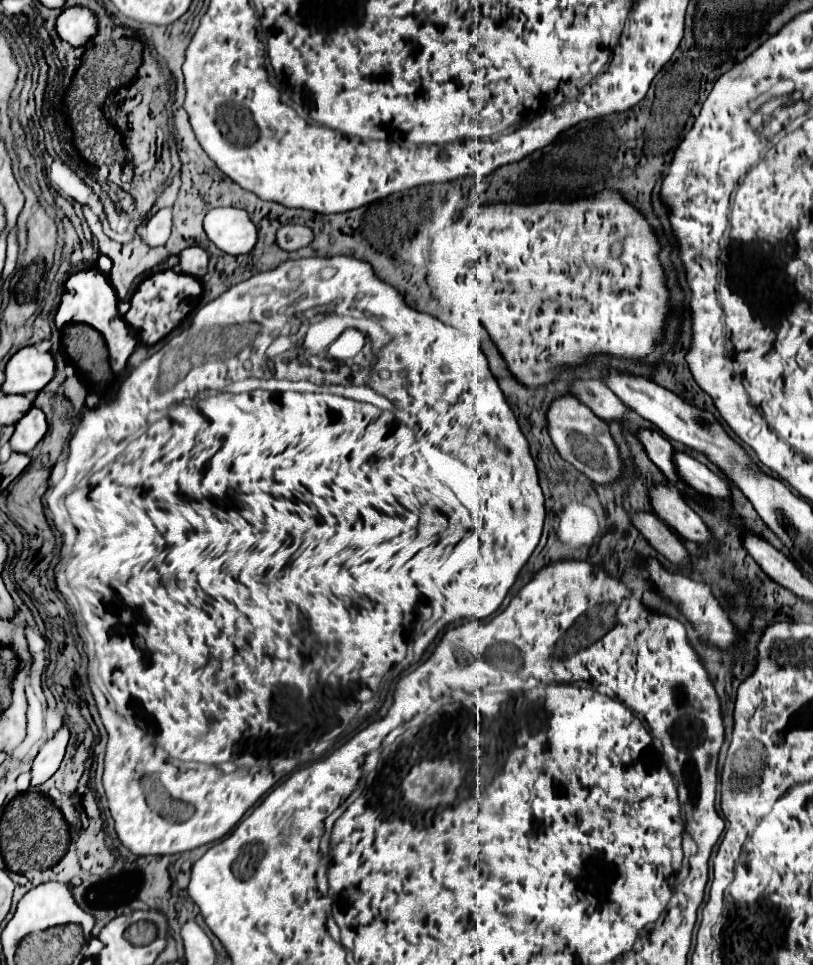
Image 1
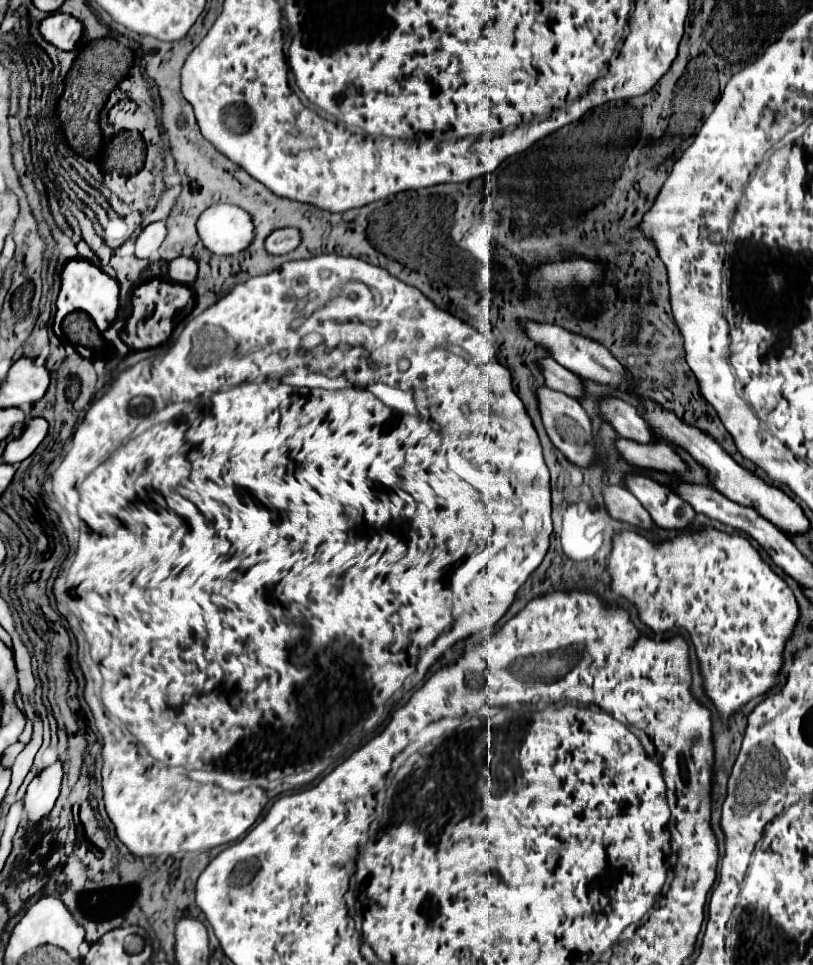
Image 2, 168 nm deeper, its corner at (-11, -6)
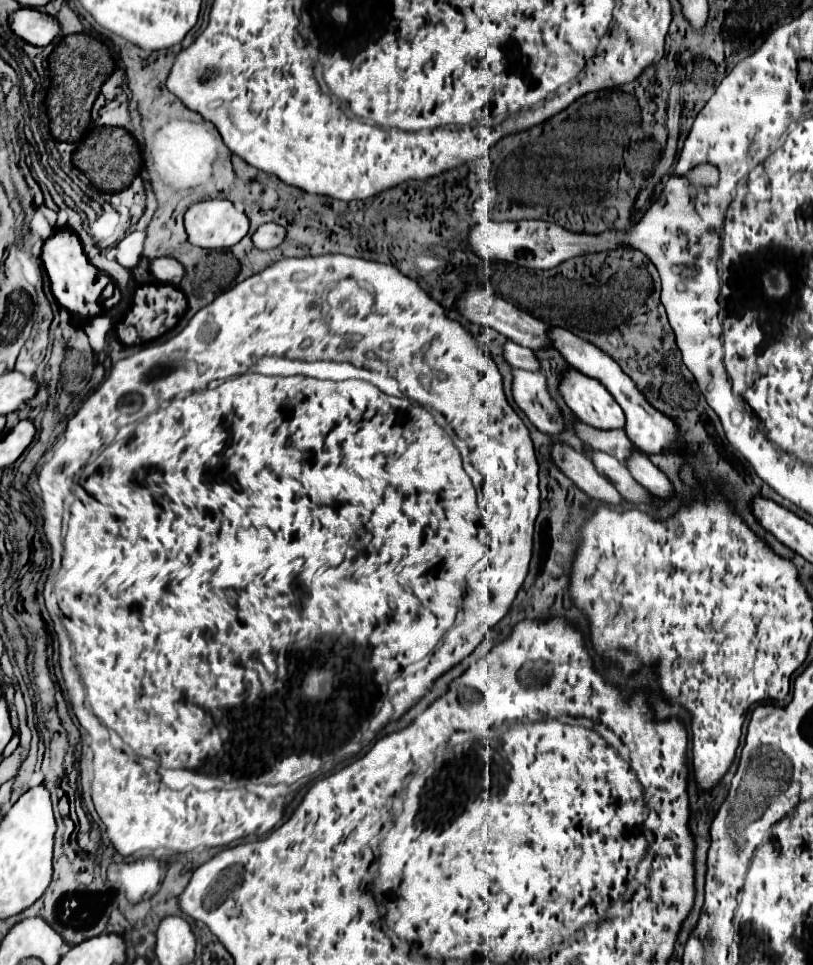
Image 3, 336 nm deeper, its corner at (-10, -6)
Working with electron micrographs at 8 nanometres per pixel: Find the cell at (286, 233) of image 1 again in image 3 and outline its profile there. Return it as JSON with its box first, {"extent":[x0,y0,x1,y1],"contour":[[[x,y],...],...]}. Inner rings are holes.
{"extent":[251,222,287,250],"contour":[[[269,222],[269,224],[261,224],[251,238],[253,238],[253,244],[259,250],[269,250],[269,248],[279,246],[285,240],[285,234],[287,232],[283,230],[283,226],[275,224],[275,222]]]}

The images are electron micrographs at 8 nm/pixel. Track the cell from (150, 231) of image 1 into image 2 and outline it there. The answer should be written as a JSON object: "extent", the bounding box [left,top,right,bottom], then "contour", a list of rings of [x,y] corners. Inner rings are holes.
{"extent":[136,222,166,258],"contour":[[[154,222],[150,226],[146,226],[140,236],[136,238],[136,256],[138,258],[150,258],[152,254],[156,254],[156,250],[162,246],[164,238],[166,238],[166,222]]]}

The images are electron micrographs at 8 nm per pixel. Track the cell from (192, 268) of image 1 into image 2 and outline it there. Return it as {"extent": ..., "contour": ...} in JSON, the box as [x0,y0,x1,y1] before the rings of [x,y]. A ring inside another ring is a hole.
{"extent":[168,256,198,284],"contour":[[[190,256],[174,258],[168,266],[168,278],[180,284],[192,284],[198,276],[198,262]]]}

